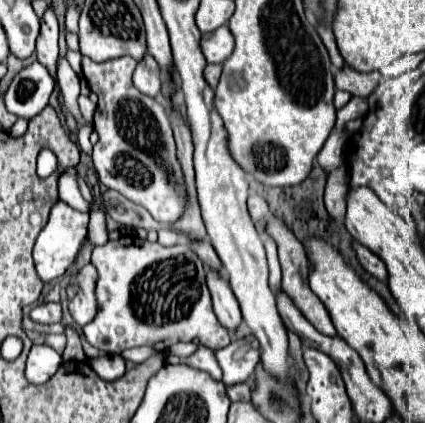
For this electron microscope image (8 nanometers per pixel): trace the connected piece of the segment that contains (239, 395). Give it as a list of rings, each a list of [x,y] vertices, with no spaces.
[[[246,382],[238,386],[230,386],[228,396],[232,402],[250,402],[250,386]]]

